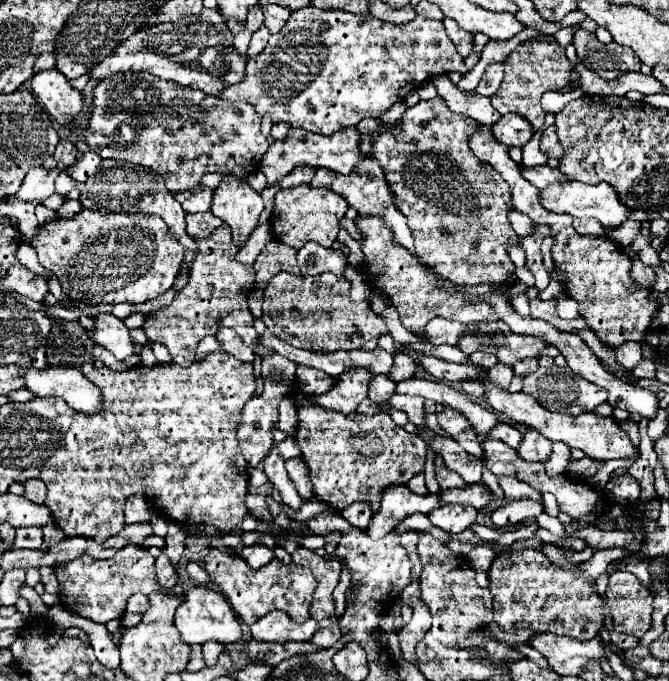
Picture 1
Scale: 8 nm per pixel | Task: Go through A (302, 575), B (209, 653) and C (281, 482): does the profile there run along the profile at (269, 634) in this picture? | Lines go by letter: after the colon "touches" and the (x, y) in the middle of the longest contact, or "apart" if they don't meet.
A: touches (283, 612)
B: apart
C: apart

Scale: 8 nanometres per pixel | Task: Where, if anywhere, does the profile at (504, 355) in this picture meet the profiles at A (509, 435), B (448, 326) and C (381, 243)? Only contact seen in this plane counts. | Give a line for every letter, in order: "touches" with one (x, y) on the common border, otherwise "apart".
A: apart
B: touches (466, 333)
C: touches (488, 320)

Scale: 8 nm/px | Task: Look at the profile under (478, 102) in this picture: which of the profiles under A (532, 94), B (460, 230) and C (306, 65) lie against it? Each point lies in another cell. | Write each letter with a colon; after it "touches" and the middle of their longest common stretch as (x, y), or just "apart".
A: touches (494, 106)
B: touches (458, 113)
C: touches (440, 74)

